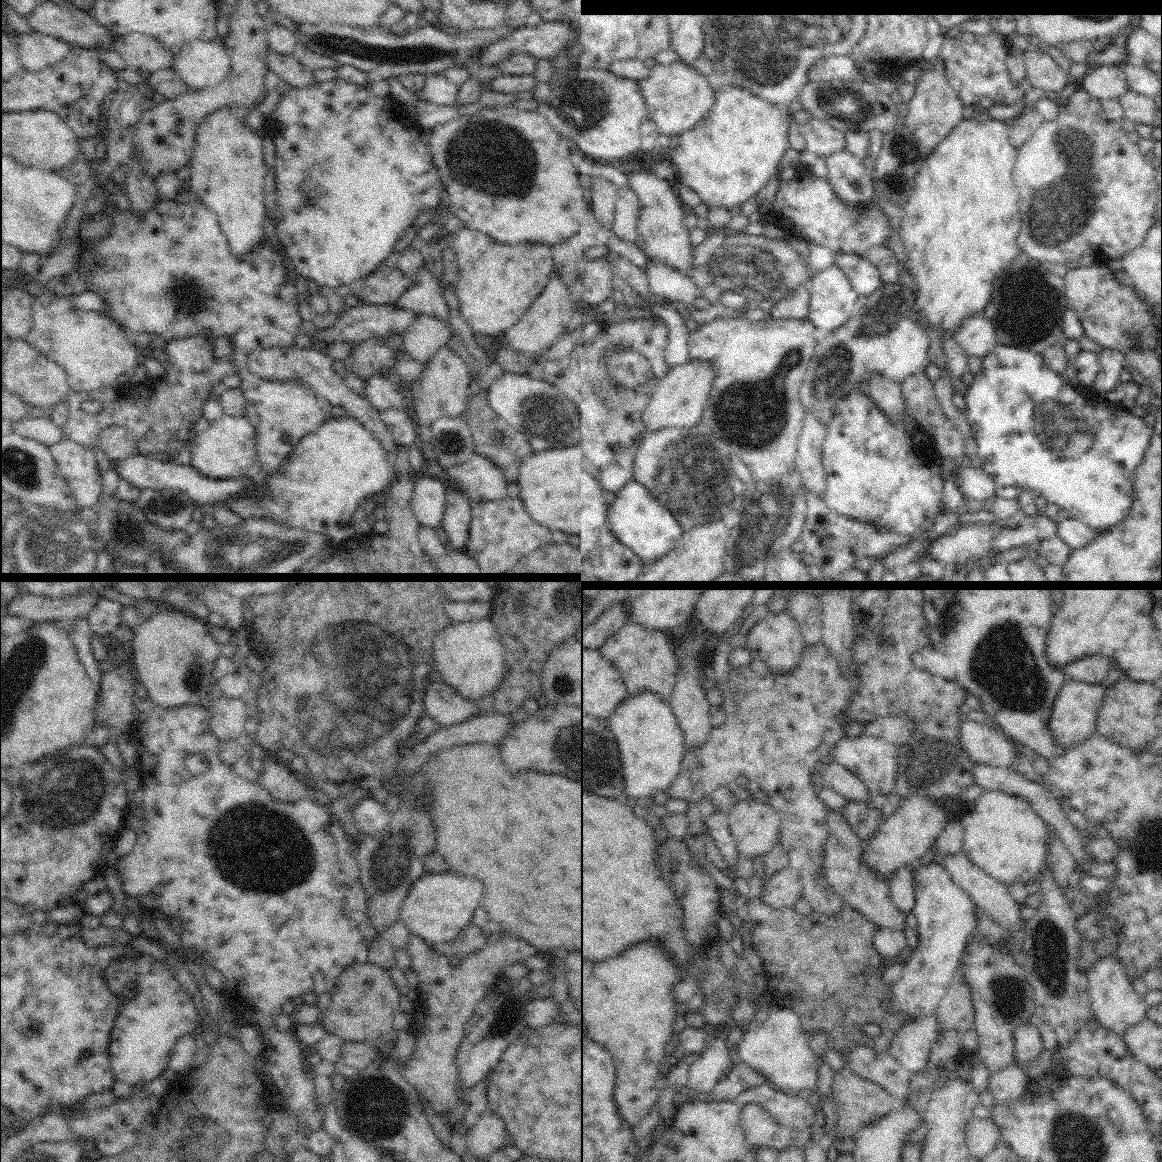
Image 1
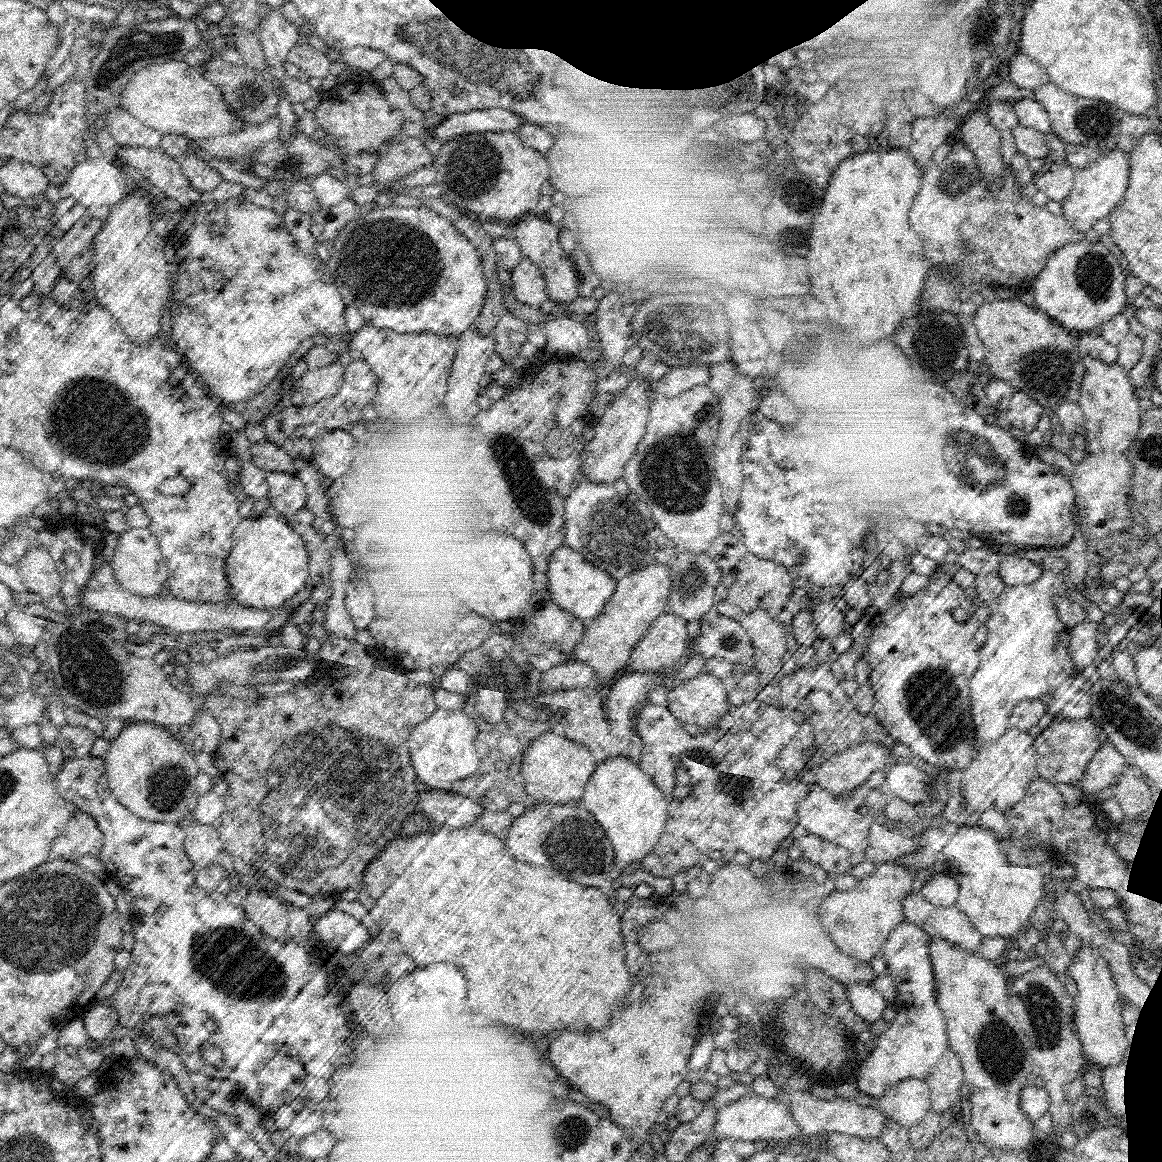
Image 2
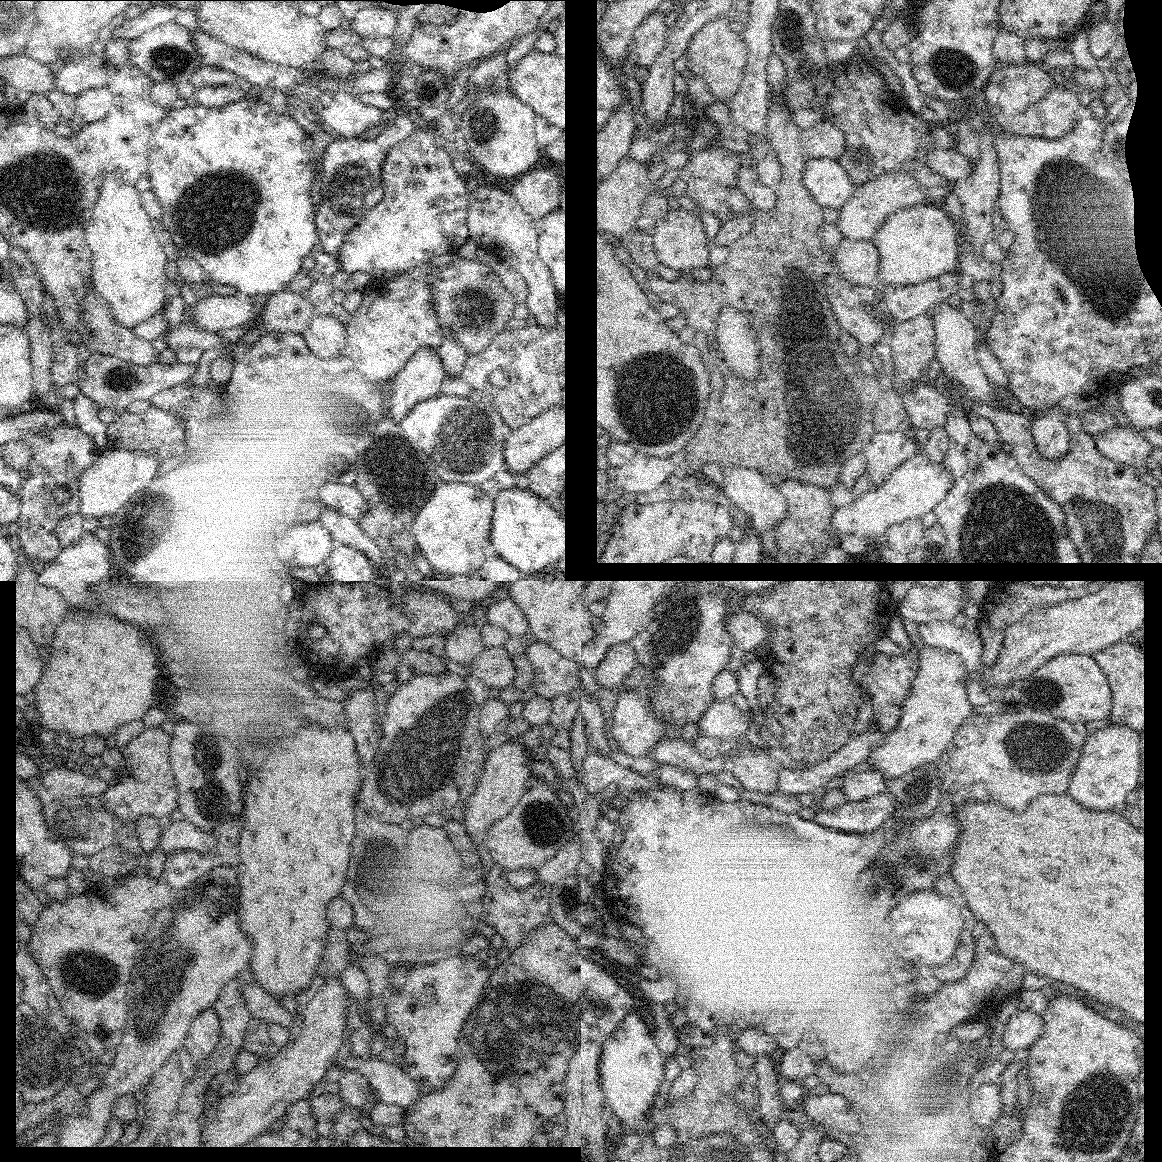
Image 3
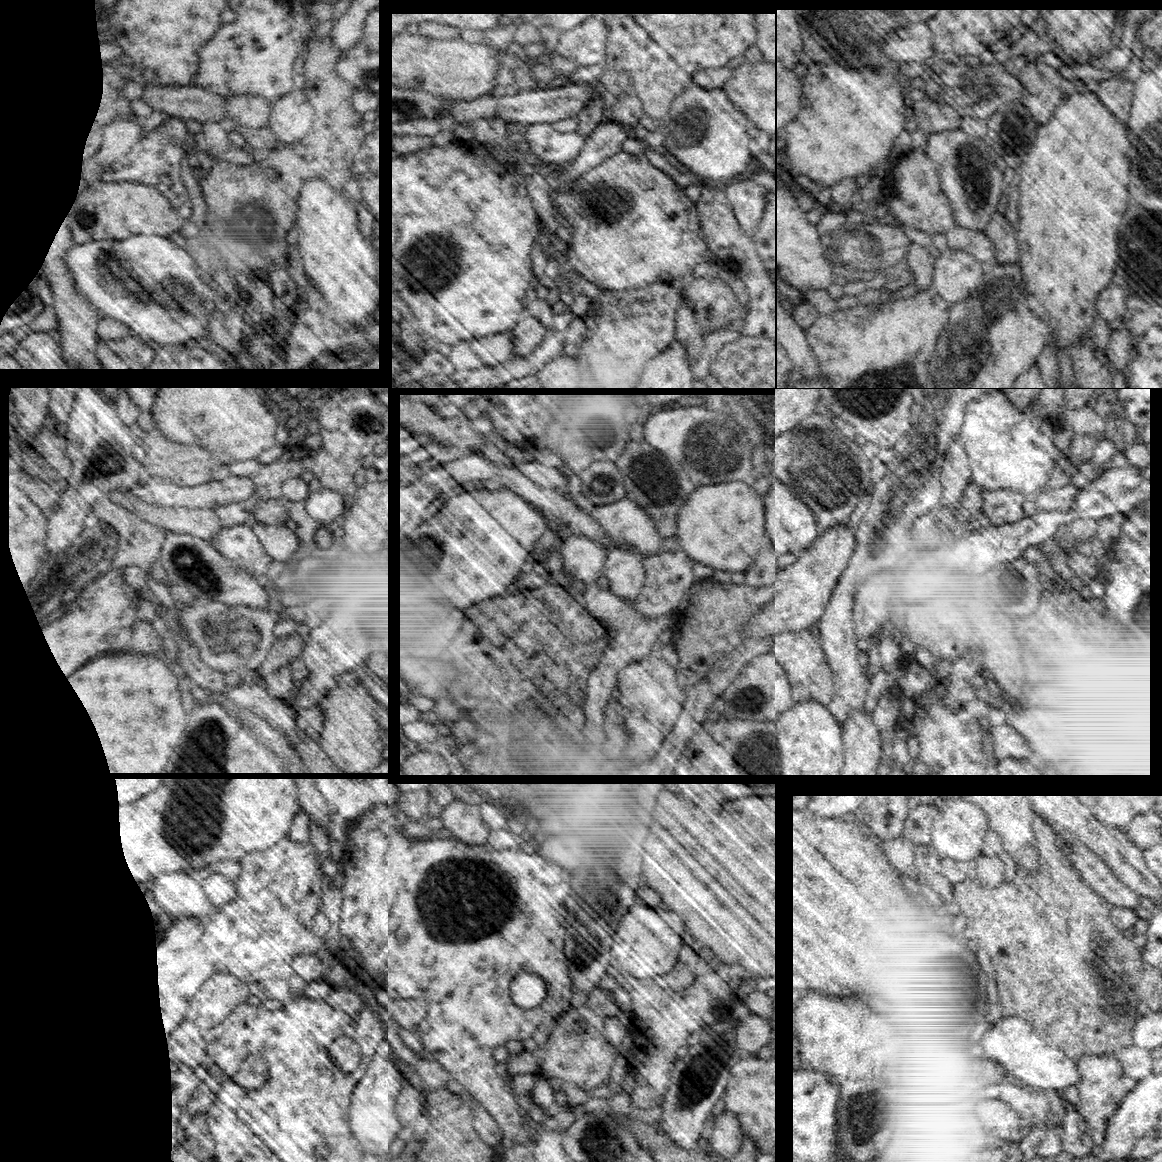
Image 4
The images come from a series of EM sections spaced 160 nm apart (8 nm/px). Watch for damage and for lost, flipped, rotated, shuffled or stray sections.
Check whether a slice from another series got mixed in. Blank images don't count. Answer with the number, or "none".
none

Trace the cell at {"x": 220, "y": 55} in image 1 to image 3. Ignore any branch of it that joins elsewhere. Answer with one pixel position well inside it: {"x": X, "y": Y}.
{"x": 95, "y": 105}

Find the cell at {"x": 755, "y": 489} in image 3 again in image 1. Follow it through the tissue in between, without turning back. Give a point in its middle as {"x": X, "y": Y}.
{"x": 778, "y": 1047}

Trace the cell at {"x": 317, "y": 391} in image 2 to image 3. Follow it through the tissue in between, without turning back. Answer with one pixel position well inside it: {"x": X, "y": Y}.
{"x": 219, "y": 313}

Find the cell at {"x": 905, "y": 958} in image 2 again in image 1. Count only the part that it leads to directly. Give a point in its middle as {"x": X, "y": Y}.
{"x": 947, "y": 917}

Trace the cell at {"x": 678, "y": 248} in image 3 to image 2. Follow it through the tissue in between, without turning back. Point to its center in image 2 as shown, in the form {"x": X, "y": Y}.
{"x": 735, "y": 888}

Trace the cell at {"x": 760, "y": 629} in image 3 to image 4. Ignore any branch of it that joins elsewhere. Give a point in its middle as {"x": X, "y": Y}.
{"x": 432, "y": 678}

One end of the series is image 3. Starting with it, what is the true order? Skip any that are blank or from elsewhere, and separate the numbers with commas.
3, 4, 1, 2

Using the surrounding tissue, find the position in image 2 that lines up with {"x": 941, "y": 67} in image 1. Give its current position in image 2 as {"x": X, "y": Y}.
{"x": 837, "y": 113}

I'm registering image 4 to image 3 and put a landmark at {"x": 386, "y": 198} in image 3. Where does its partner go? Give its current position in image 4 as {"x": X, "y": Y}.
{"x": 608, "y": 222}

